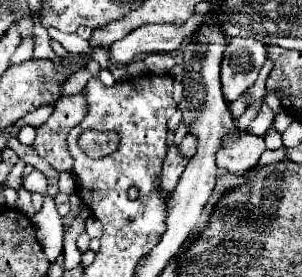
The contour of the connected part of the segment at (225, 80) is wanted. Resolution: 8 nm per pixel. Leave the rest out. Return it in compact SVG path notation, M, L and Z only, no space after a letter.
M229 38L221 62L221 90L225 102L237 100L251 88L265 62L265 44L255 38Z

